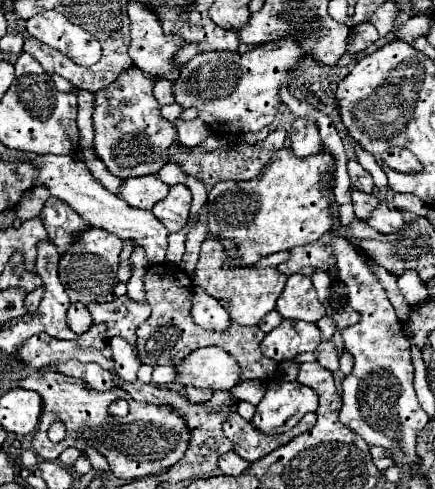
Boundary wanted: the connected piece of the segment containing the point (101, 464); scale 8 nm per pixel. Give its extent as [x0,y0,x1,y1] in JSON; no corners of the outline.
[84,449,108,473]

